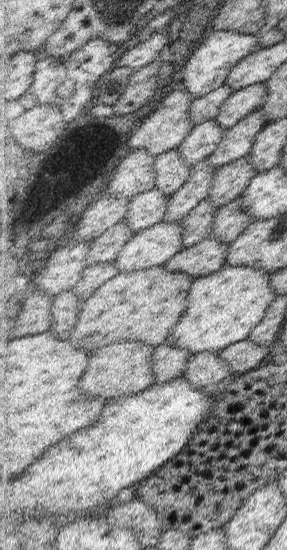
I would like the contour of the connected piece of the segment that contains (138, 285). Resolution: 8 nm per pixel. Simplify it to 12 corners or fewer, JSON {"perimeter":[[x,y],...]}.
{"perimeter":[[123,272],[83,306],[71,341],[165,344],[197,277]]}

